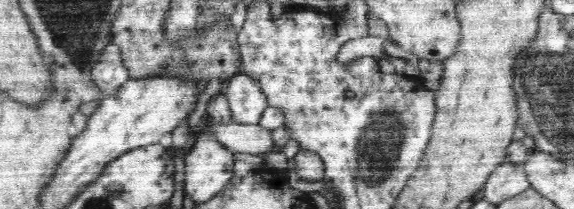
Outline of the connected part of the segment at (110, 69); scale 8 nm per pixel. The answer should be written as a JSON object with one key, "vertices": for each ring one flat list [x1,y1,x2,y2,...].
{"vertices":[[109,44,100,57,100,61,92,69,92,80,104,95,114,94,119,87,130,79,128,69,121,61,121,50]]}

